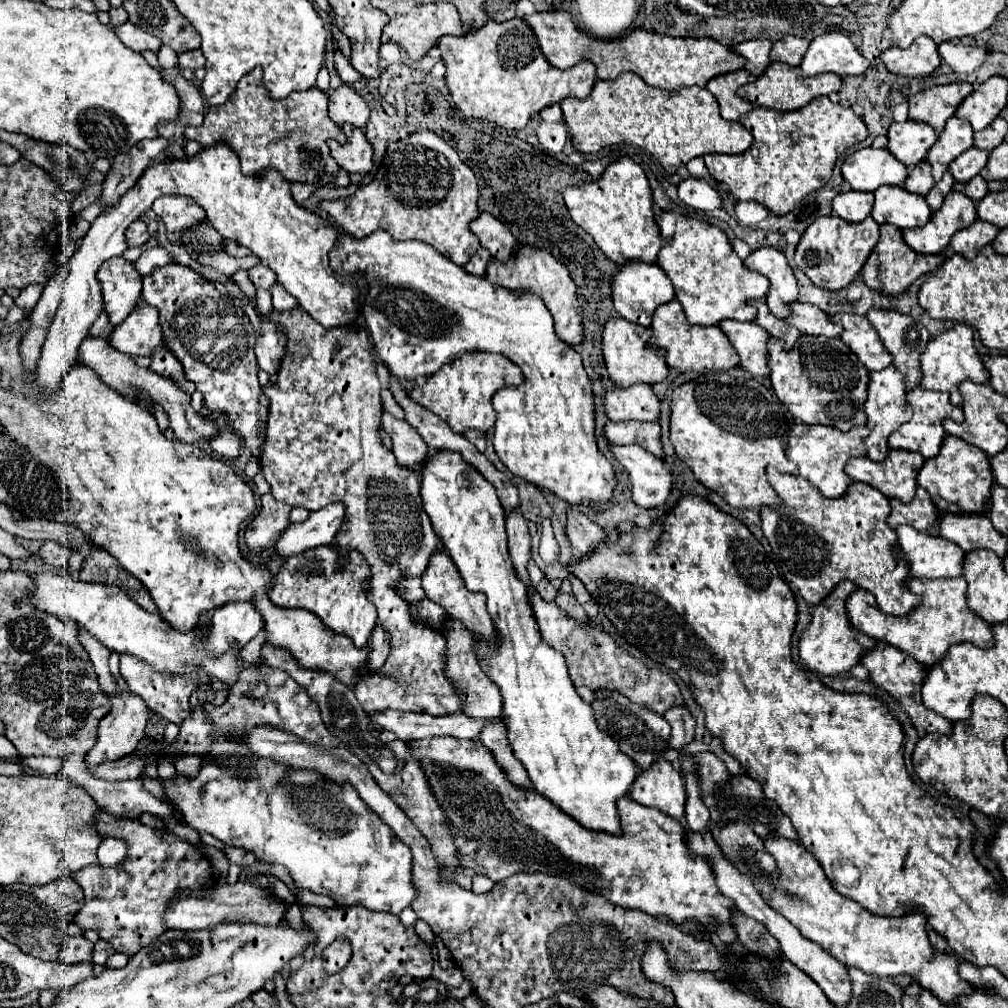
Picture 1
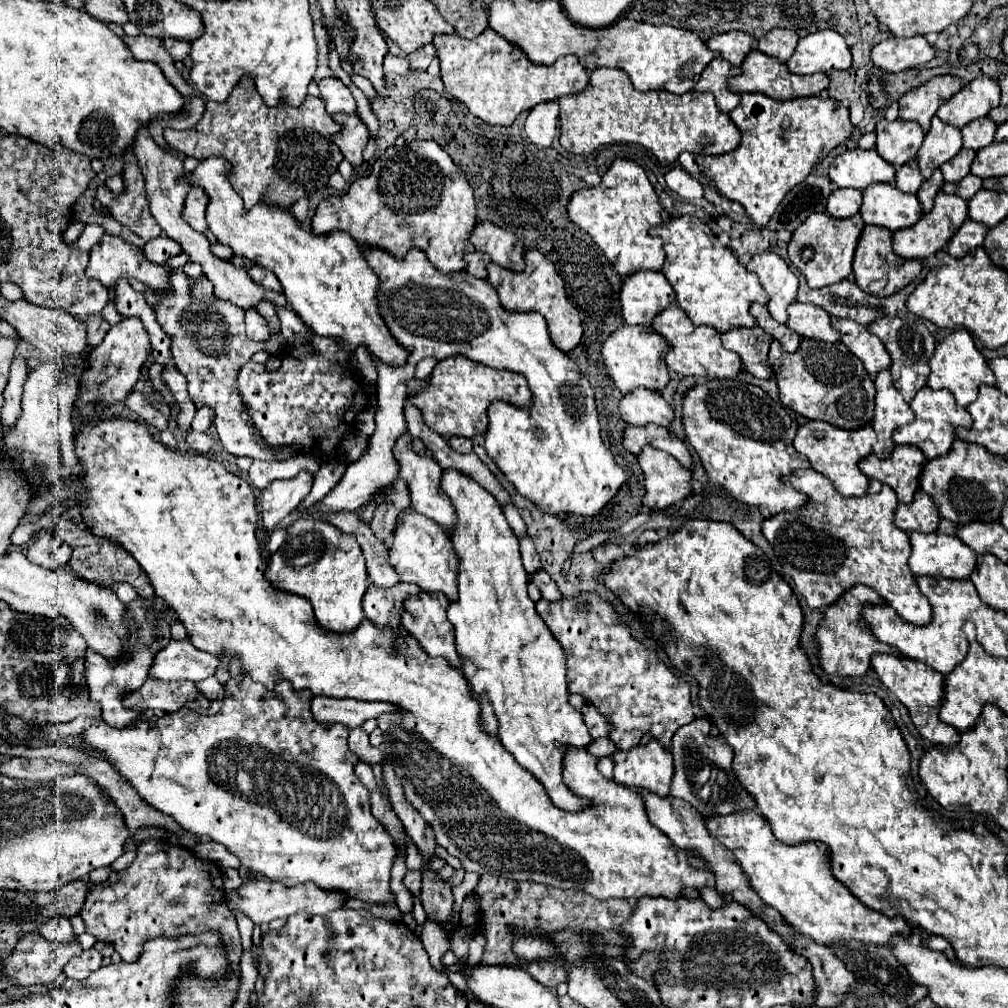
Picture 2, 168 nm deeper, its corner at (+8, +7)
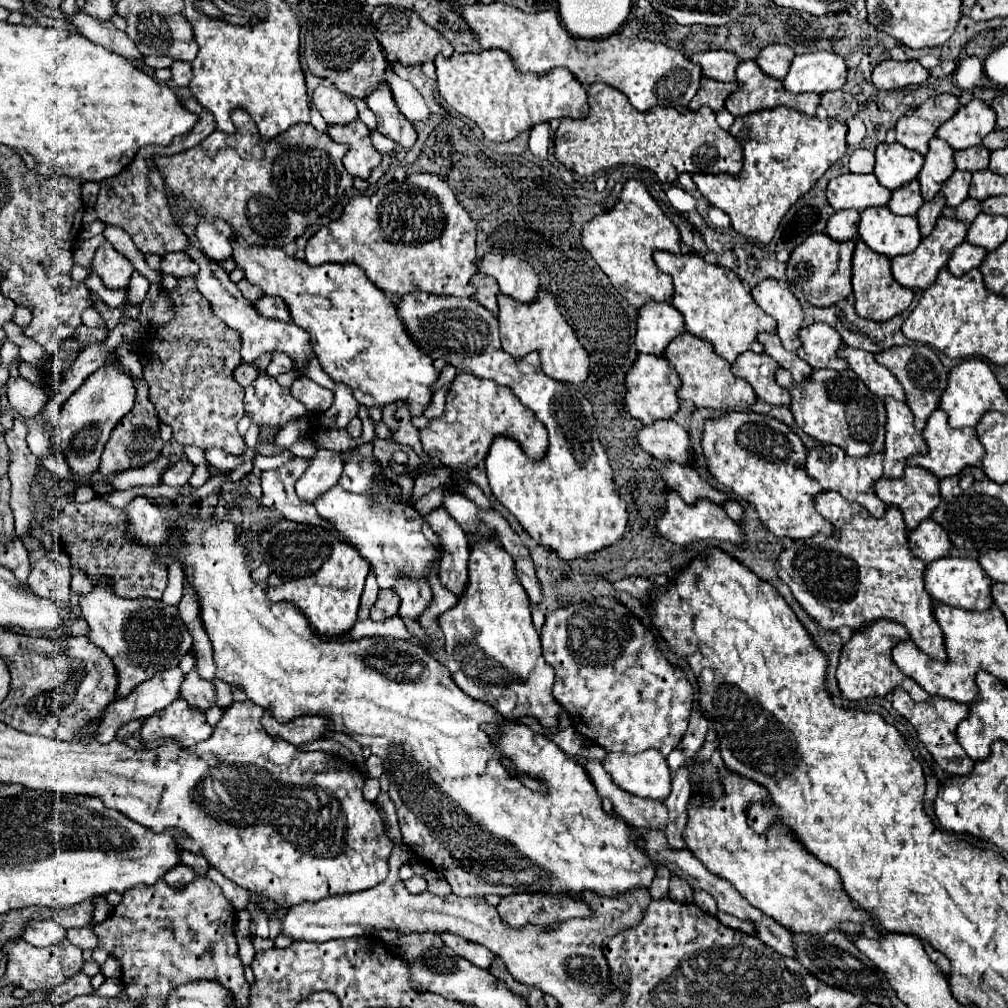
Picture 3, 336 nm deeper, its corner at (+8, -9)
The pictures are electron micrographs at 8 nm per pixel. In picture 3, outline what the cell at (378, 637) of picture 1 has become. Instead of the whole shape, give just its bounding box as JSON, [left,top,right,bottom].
[370,592,400,622]

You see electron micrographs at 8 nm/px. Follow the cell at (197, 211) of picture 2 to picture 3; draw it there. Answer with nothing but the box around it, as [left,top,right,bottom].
[196,216,232,260]

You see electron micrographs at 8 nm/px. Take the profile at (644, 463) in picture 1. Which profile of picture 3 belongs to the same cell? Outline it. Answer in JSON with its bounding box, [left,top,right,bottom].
[658,488,742,544]

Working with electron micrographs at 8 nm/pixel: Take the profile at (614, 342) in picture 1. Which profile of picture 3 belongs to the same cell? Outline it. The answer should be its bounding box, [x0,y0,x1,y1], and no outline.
[624,354,680,424]

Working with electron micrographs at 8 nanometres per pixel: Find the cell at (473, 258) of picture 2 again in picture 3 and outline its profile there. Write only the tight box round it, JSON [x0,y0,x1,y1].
[470,272,498,314]

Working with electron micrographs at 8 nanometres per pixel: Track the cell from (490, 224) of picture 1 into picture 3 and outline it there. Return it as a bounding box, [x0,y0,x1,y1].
[478,252,540,302]

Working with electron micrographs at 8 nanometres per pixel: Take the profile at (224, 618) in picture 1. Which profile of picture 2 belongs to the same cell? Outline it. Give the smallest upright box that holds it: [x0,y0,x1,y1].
[150,640,220,682]

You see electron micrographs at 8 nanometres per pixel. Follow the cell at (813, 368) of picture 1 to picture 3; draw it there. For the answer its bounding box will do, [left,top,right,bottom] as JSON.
[776,368,886,456]

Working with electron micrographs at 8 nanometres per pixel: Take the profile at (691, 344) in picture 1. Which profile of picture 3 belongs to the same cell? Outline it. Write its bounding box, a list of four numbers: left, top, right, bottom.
[664,332,756,412]

